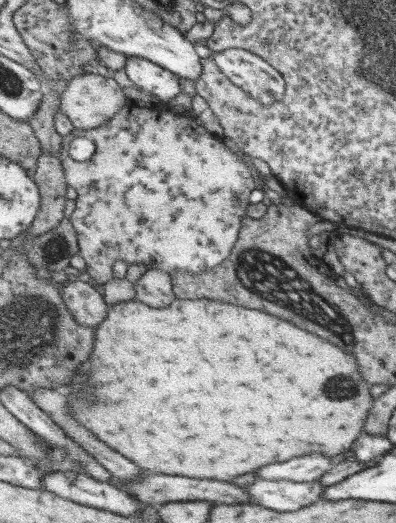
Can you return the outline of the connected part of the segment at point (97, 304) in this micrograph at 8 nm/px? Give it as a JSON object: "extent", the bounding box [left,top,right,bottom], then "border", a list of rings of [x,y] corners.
{"extent":[63,278,110,329],"border":[[[70,278],[64,286],[63,297],[73,317],[84,326],[97,329],[110,309],[110,305],[103,301],[102,291],[95,289],[91,283],[74,278]]]}

